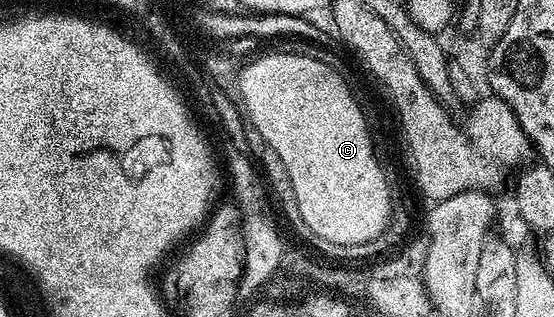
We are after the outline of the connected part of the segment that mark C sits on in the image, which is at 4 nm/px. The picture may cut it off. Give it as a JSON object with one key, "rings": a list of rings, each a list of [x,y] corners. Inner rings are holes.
{"rings":[[[268,51],[265,57],[256,57],[248,66],[239,70],[239,88],[238,97],[242,102],[243,112],[247,120],[258,129],[259,134],[265,139],[271,156],[280,161],[286,169],[286,175],[289,176],[290,186],[294,191],[294,197],[297,199],[298,209],[301,212],[302,219],[306,221],[306,227],[314,235],[320,236],[324,240],[329,240],[334,244],[364,244],[367,241],[374,240],[387,230],[390,220],[388,187],[390,182],[389,175],[384,174],[384,169],[380,166],[380,161],[376,158],[376,149],[372,146],[372,137],[368,119],[360,107],[357,94],[352,94],[348,90],[348,85],[332,70],[333,66],[326,61],[319,61],[313,57],[308,57],[305,53],[289,53],[287,51]]]}

